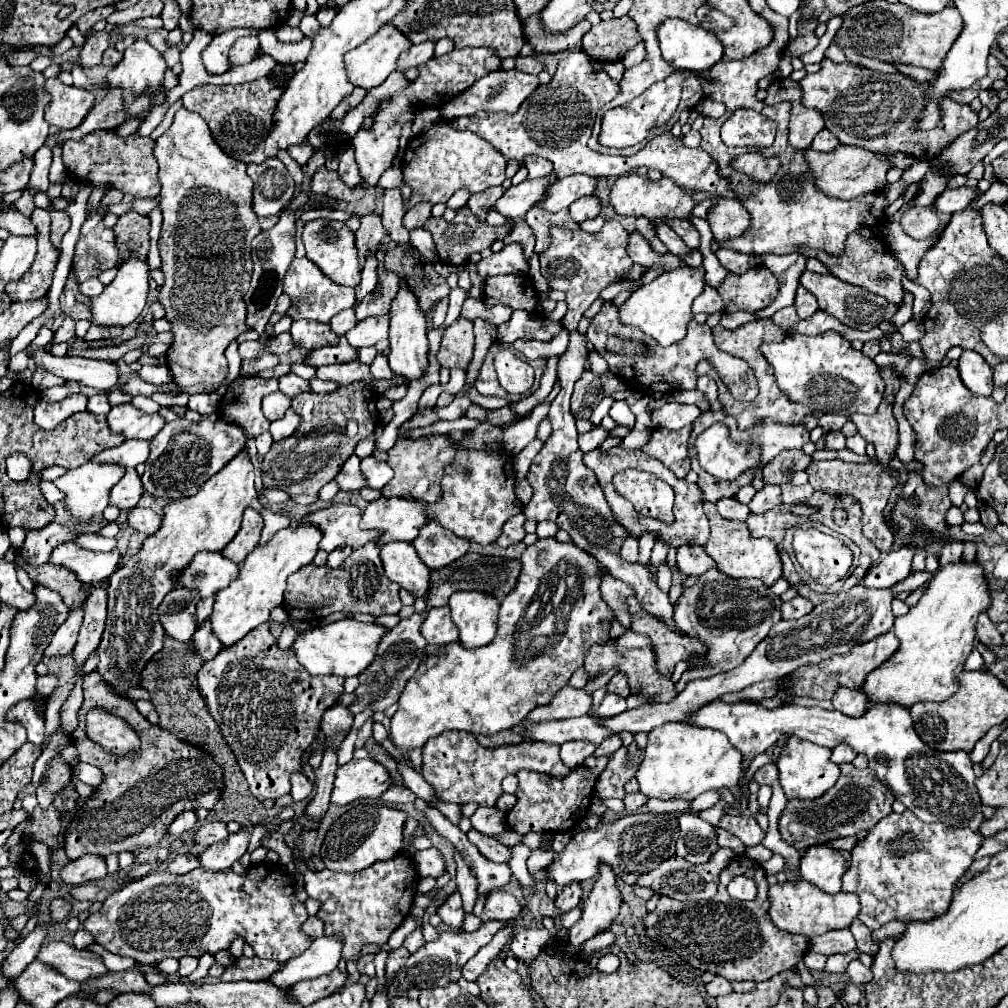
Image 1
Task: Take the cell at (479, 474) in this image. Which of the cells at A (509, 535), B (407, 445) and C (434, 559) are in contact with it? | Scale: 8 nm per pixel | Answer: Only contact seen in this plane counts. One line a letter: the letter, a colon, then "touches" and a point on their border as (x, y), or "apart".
A: touches (505, 522)
B: touches (443, 476)
C: touches (450, 530)

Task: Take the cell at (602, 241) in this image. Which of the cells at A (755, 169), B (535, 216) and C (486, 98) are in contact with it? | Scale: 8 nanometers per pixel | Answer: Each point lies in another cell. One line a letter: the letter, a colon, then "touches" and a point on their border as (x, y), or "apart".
A: apart
B: touches (549, 234)
C: apart

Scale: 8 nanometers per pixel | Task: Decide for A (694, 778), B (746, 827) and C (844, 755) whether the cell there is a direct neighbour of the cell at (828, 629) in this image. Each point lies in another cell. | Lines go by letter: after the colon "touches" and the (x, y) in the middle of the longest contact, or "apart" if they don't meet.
A: touches (665, 723)
B: apart
C: apart

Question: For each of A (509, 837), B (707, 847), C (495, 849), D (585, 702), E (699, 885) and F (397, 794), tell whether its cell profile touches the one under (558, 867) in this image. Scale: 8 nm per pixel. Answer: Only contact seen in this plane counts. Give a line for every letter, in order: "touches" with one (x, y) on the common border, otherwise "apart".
A: apart
B: touches (678, 835)
C: apart
D: apart
E: touches (654, 867)
F: apart

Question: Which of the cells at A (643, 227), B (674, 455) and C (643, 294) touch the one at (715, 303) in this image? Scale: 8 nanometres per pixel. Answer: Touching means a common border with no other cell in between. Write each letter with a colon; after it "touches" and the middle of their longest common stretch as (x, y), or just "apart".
A: apart
B: apart
C: touches (694, 299)

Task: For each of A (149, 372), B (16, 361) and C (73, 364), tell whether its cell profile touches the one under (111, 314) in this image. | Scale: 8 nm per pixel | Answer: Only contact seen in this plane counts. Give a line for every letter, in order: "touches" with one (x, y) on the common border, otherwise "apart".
A: apart
B: apart
C: apart

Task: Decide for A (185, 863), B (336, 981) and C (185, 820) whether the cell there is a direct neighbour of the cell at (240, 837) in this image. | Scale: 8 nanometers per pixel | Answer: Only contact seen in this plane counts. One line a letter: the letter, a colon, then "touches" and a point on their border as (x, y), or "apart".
A: touches (199, 859)
B: apart
C: apart

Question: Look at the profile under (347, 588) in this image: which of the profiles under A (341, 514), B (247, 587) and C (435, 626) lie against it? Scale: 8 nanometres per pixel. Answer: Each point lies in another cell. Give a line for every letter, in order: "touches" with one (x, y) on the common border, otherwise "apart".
A: touches (364, 545)
B: touches (289, 576)
C: apart

